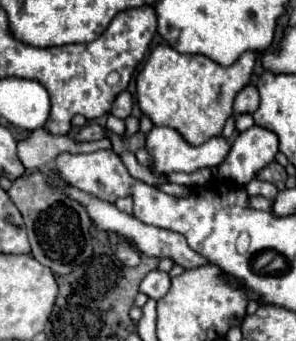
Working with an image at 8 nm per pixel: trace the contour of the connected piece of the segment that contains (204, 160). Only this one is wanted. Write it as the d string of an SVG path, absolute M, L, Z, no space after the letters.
M153 127L147 133L147 143L145 149L151 157L151 163L155 167L157 173L161 175L169 175L169 173L195 173L197 169L203 167L217 167L223 163L223 159L229 153L229 143L223 137L213 137L207 143L199 145L199 147L191 147L175 129L171 127Z

